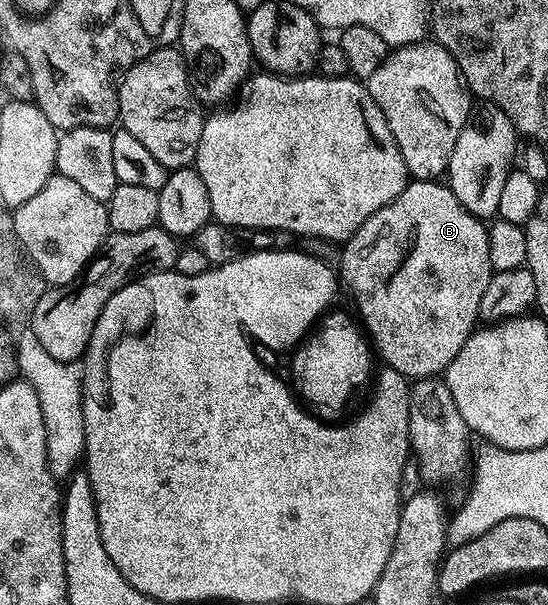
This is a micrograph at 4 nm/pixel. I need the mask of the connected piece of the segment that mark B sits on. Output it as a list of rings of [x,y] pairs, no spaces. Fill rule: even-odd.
[[[413,179],[382,210],[378,210],[370,219],[368,219],[360,229],[343,245],[340,259],[338,261],[338,276],[348,287],[348,292],[352,295],[352,300],[356,303],[356,308],[360,311],[359,319],[374,345],[375,351],[384,359],[383,363],[389,368],[398,370],[403,376],[409,378],[436,378],[443,373],[444,369],[454,362],[458,350],[466,346],[466,342],[472,336],[478,327],[480,320],[480,307],[482,306],[482,294],[486,294],[486,286],[490,286],[490,278],[493,270],[490,266],[490,244],[488,242],[488,230],[485,221],[481,217],[470,214],[454,198],[454,194],[448,189],[447,183],[437,182],[434,180],[417,180]]]

